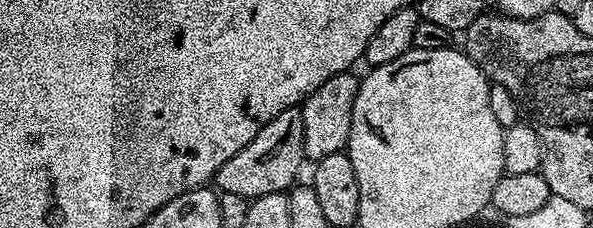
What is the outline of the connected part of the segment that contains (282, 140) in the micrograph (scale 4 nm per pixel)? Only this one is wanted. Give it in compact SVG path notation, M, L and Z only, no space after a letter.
M300 109L279 112L275 120L271 120L247 144L247 148L239 148L231 160L219 168L215 186L221 194L235 192L235 196L243 196L250 200L259 196L267 196L271 192L286 193L298 181L297 173L301 170L301 162L306 161L303 148L303 116Z

